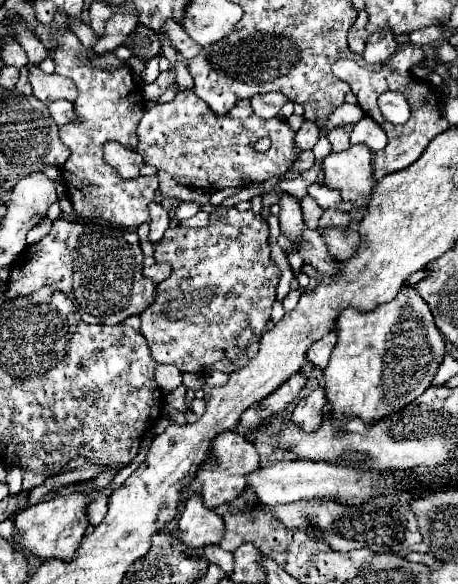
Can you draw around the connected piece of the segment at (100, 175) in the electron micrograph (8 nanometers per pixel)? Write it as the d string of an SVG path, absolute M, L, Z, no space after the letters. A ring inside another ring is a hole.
M71 31L57 35L57 47L59 51L53 57L55 73L73 79L79 89L79 97L73 103L77 115L75 121L59 127L59 139L71 151L69 159L59 167L59 171L73 211L81 217L103 217L105 221L123 227L139 227L141 223L149 223L147 205L153 201L153 195L159 189L158 176L121 179L103 159L103 145L109 141L117 141L129 149L137 147L135 131L145 111L141 85L135 81L127 63L119 65L117 69L93 67L89 59L83 59L89 49L85 49Z

